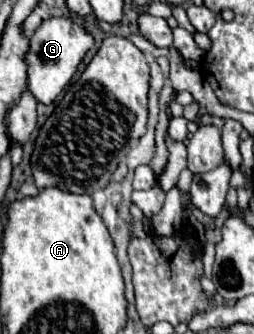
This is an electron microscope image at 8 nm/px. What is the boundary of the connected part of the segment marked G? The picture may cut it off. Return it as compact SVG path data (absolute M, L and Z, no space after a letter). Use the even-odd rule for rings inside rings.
M49 17L35 29L29 37L29 51L25 61L29 63L27 69L27 91L39 101L49 105L61 91L64 90L77 71L85 53L93 47L93 35L79 23L67 17Z

